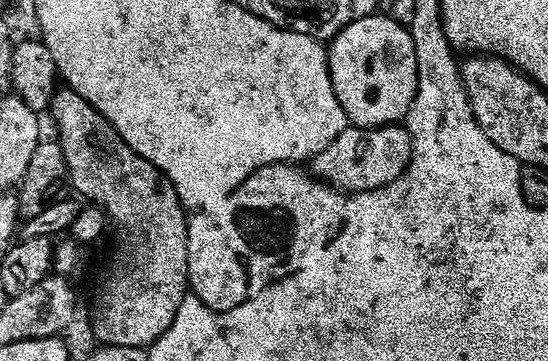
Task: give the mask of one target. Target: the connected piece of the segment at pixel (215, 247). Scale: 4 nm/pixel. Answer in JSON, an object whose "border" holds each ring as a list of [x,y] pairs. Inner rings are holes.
{"border":[[[292,164],[268,165],[254,174],[240,185],[237,190],[229,196],[227,204],[224,206],[225,213],[201,213],[196,218],[195,216],[189,222],[189,287],[192,296],[201,300],[205,306],[216,313],[226,313],[235,307],[239,307],[243,303],[247,303],[255,295],[259,295],[274,281],[281,281],[284,277],[288,277],[294,272],[295,264],[293,265],[293,253],[309,253],[313,248],[324,247],[329,244],[331,238],[340,233],[341,226],[345,219],[346,198],[342,196],[338,190],[332,185],[318,181],[316,177],[308,172],[300,173],[300,168],[294,167]]]}

